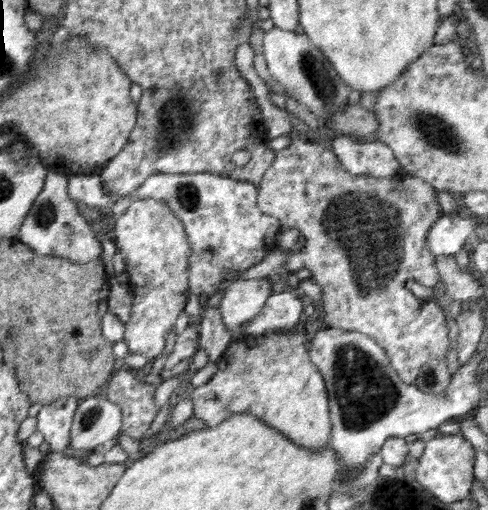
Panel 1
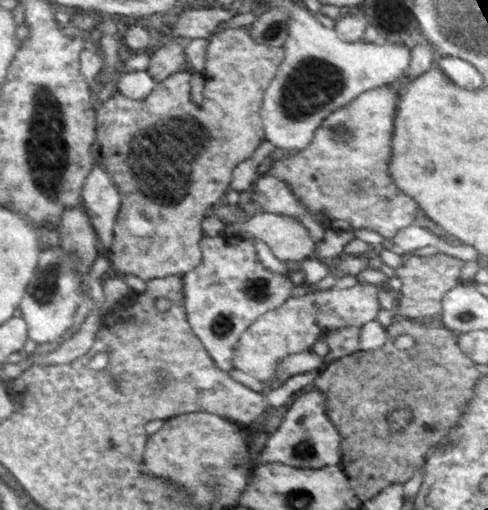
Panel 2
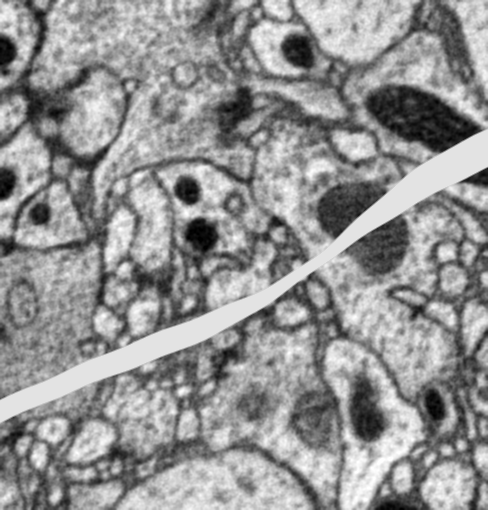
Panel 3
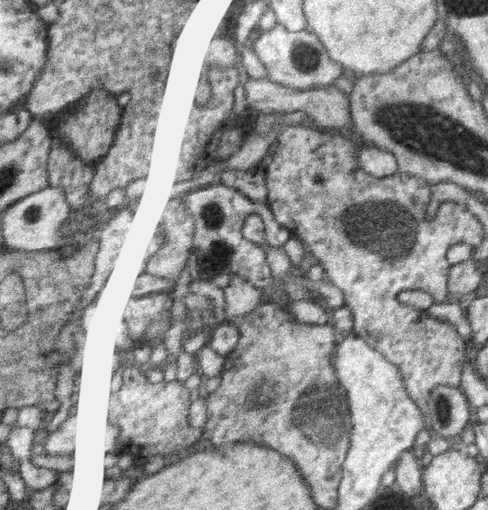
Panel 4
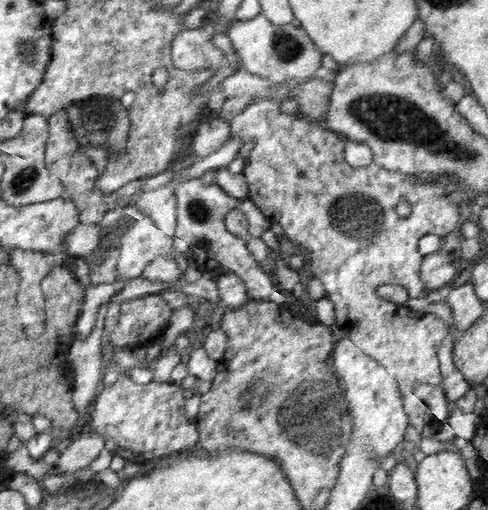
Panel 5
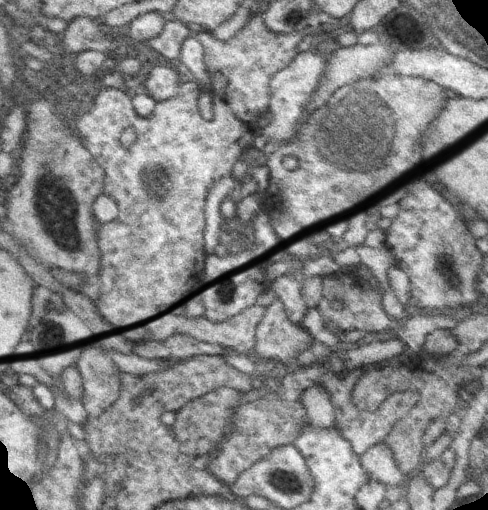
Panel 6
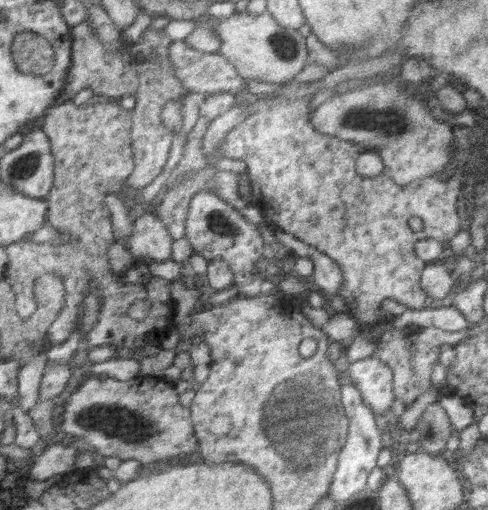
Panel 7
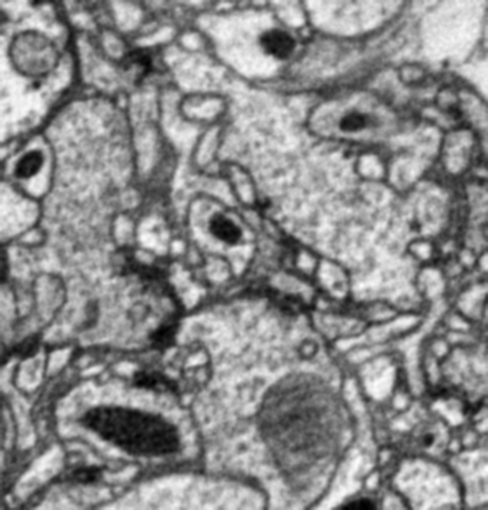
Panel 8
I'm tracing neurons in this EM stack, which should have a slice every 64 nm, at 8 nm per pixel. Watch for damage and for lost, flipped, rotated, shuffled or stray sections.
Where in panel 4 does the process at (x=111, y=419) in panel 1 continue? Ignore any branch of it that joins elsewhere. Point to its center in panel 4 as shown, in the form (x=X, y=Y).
(x=65, y=440)

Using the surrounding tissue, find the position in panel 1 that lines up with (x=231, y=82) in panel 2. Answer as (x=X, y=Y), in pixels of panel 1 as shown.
(x=403, y=325)

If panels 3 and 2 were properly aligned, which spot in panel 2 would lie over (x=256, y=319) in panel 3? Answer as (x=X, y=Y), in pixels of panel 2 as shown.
(x=290, y=220)

